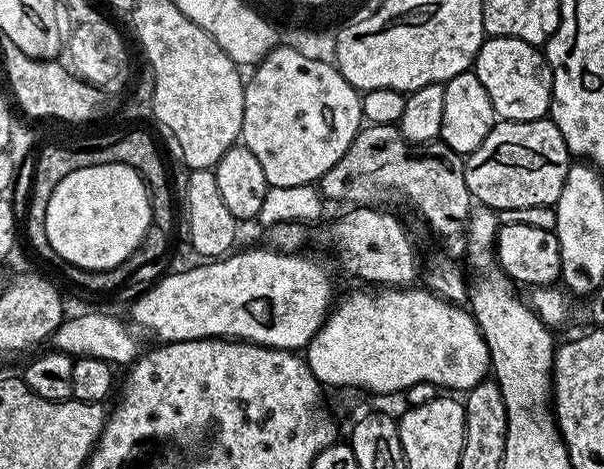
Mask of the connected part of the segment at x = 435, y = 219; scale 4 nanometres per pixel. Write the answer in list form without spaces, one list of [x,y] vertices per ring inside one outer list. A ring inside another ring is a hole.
[[[364,124],[360,131],[354,136],[350,148],[330,168],[330,172],[322,175],[318,183],[318,189],[329,203],[348,202],[349,207],[353,206],[375,206],[377,208],[387,207],[387,202],[405,202],[410,209],[416,210],[416,214],[433,230],[436,234],[445,234],[452,238],[463,235],[467,225],[468,218],[474,209],[474,199],[470,191],[466,188],[466,176],[464,175],[463,165],[459,163],[462,155],[454,152],[445,142],[408,142],[404,139],[404,133],[401,132],[399,125],[390,124]]]

